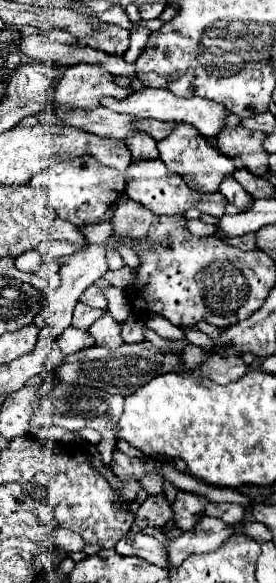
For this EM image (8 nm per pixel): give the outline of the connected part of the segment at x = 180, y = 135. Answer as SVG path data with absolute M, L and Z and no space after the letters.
M176 123L172 133L168 137L164 137L162 141L158 141L158 151L160 151L160 159L166 163L166 167L172 173L182 175L192 189L204 191L204 193L206 191L218 191L220 181L224 177L232 175L236 169L232 159L228 159L216 147L212 147L210 141L206 137L202 137L198 133L198 129L194 129L188 123Z

